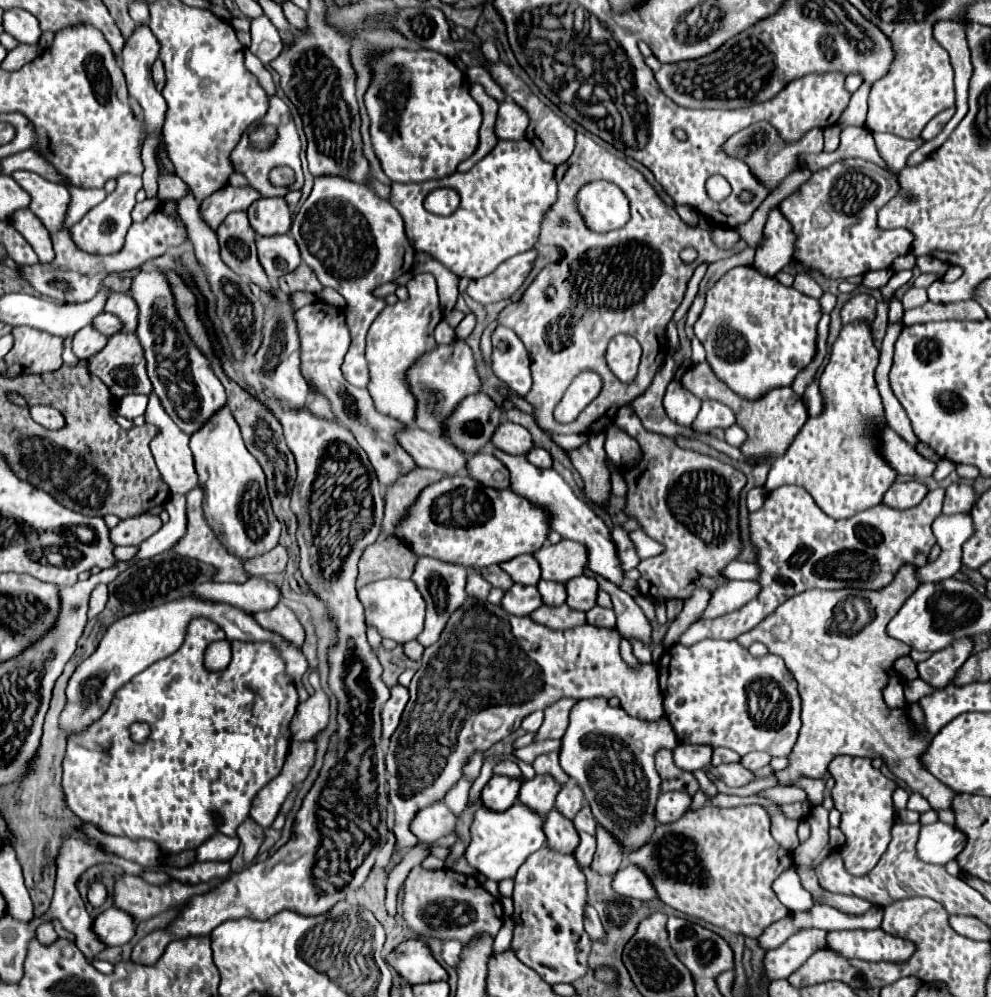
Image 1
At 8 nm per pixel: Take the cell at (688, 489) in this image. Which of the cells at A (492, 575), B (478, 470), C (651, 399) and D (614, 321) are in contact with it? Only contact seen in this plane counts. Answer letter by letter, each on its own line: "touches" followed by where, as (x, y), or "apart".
A: apart
B: apart
C: touches (647, 429)
D: touches (618, 410)

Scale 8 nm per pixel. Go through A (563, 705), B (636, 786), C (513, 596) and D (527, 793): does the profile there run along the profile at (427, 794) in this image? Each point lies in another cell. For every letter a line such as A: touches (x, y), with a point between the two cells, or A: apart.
A: touches (559, 699)
B: touches (638, 717)
C: touches (513, 613)
D: apart

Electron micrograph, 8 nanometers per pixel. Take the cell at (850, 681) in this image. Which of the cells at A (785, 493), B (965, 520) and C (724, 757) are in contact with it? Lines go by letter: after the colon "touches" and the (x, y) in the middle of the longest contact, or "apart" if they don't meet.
A: touches (830, 589)
B: touches (915, 577)
C: apart

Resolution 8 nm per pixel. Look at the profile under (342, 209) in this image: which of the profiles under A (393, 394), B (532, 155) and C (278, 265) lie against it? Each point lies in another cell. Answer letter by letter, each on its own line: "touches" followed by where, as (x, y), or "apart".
A: touches (365, 344)
B: touches (403, 225)
C: touches (296, 245)

